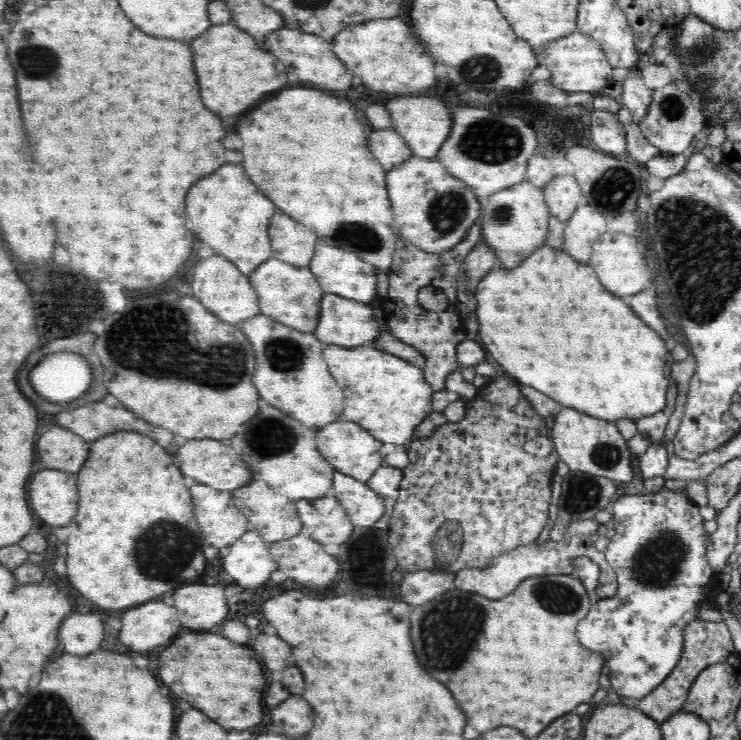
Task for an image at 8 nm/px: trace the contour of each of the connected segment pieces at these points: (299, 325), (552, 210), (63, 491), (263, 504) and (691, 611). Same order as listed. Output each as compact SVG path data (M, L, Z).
M270 257L247 275L257 294L260 312L280 324L300 332L312 333L317 324L318 305L324 292L309 267L297 267Z
M571 173L550 179L545 184L543 193L549 214L561 221L567 221L577 205L583 202L579 184Z
M42 470L28 482L32 512L50 526L65 526L77 512L76 474Z
M253 478L247 485L231 491L231 495L234 505L247 515L247 520L250 523L249 528L258 531L268 544L272 541L296 536L300 532L300 517L296 518L294 502L286 496L276 494L267 481Z
M662 487L662 490L658 490L656 494L630 494L630 496L618 496L616 502L612 504L612 519L614 520L614 530L616 534L609 536L609 543L604 551L604 556L608 566L616 572L616 578L618 578L618 590L616 590L616 596L612 596L610 600L608 598L596 598L592 602L592 608L589 607L589 611L585 613L584 617L581 617L580 622L576 625L576 634L582 642L582 646L586 646L590 652L596 652L596 654L602 655L606 668L608 668L607 678L612 680L606 680L609 686L612 686L612 690L617 695L623 695L626 698L632 698L635 701L640 700L643 696L646 696L649 692L652 692L671 672L674 670L676 664L680 660L684 635L686 634L686 628L688 624L694 622L698 618L698 608L702 604L706 604L710 600L710 604L714 604L714 594L718 594L721 590L710 590L710 588L716 588L718 584L721 584L721 580L717 578L717 574L714 573L714 569L708 563L706 559L706 546L708 546L708 540L710 540L710 534L706 532L704 527L704 518L702 516L684 516L684 490L666 490L666 487Z

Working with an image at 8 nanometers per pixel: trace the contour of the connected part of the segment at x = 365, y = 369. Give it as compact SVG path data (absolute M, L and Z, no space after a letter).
M364 344L354 348L327 345L323 348L323 357L333 379L344 391L344 412L341 419L359 424L380 443L406 446L415 438L415 428L434 411L431 405L433 390L424 378L423 369L399 356L377 349L374 345Z

